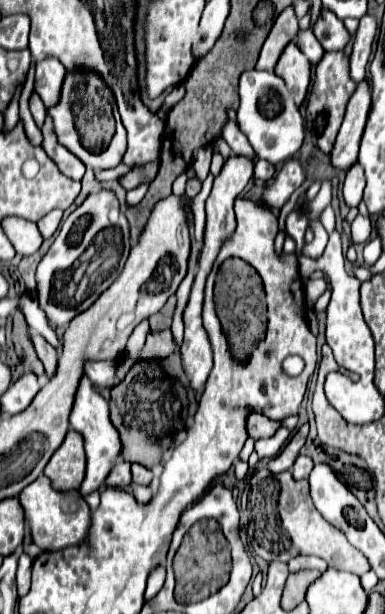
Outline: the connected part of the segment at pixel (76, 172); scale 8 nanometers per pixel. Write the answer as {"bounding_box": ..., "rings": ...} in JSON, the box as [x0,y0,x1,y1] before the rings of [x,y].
{"bounding_box":[41,119,85,181],"rings":[[[45,119],[45,125],[41,127],[41,133],[43,133],[41,147],[45,149],[45,153],[49,155],[49,159],[53,159],[57,163],[57,167],[59,167],[59,171],[63,175],[67,175],[69,179],[79,181],[83,177],[83,173],[85,173],[85,165],[79,159],[75,159],[75,155],[71,151],[63,149],[57,143],[57,137],[55,137],[55,133],[53,133],[51,127],[53,127],[51,119]]]}

